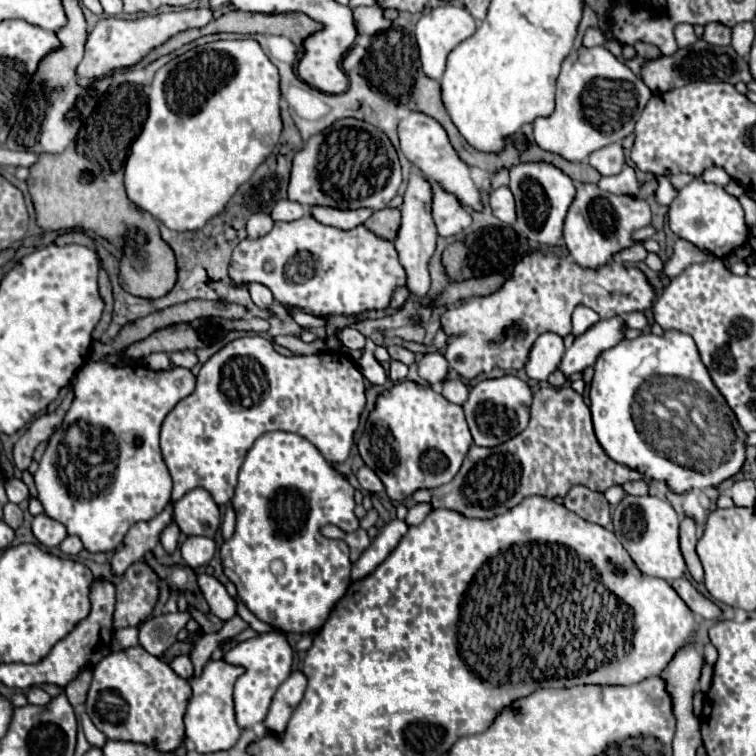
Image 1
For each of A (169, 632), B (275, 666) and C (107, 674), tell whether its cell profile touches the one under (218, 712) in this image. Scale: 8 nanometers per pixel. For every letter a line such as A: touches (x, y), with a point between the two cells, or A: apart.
A: apart
B: touches (233, 690)
C: touches (186, 710)

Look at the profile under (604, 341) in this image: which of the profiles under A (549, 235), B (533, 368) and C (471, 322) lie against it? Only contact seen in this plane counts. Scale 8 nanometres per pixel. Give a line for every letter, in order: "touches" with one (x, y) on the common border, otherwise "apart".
A: apart
B: touches (560, 358)
C: touches (612, 317)

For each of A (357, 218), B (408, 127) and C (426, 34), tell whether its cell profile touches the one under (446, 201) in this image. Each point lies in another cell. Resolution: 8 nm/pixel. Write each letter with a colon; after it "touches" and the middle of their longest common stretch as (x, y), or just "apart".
A: apart
B: touches (451, 196)
C: apart

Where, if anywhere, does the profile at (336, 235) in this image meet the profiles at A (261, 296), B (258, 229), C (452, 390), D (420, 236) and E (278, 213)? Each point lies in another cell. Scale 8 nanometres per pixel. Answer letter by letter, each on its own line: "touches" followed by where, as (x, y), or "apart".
A: touches (263, 285)
B: touches (262, 236)
C: apart
D: touches (399, 263)
E: touches (289, 221)

